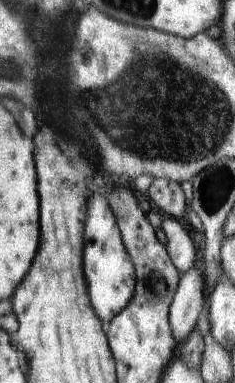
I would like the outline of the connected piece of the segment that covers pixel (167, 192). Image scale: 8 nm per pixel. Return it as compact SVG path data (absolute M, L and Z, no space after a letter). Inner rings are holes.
M154 178L146 194L172 218L179 220L185 214L186 198L180 184L176 181Z

